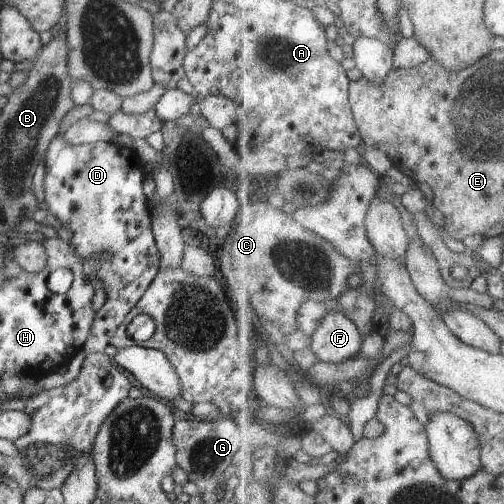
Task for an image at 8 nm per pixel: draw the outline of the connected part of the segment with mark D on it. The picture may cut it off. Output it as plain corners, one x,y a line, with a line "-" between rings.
61,133
52,139
45,154
46,172
43,187
47,209
60,219
62,226
66,226
72,232
69,243
76,249
82,260
87,259
92,253
101,260
97,274
104,283
106,302
95,312
95,319
91,324
88,338
83,344
83,350
86,354
104,353
104,348
108,346
118,326
124,322
126,314
142,298
144,291
159,273
159,252
151,229
148,197
143,189
146,175
144,163
132,148
118,143
72,145
67,143

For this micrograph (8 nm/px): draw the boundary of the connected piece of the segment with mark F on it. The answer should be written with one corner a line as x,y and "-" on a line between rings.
340,311
330,313
312,336
312,347
321,361
341,363
363,352
365,338
360,327

